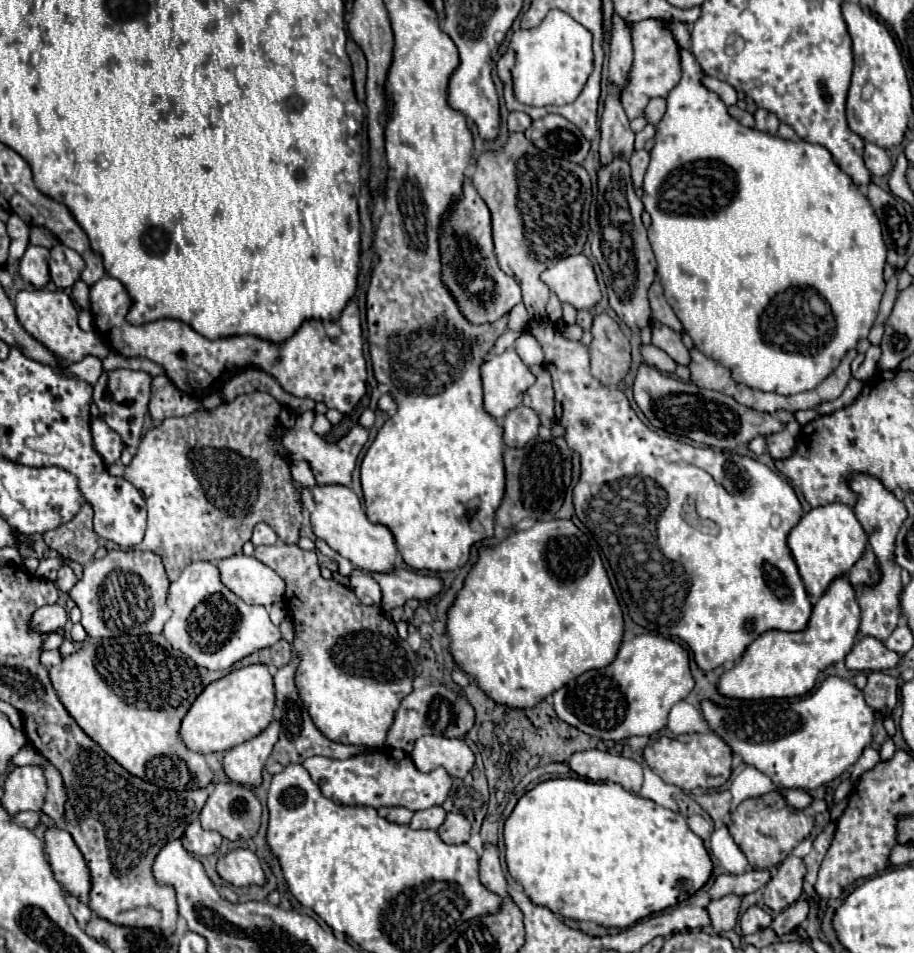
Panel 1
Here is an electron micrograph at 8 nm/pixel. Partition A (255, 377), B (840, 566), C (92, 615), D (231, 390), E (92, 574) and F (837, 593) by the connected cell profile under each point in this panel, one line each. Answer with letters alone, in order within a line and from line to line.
A D
B
C E
F

